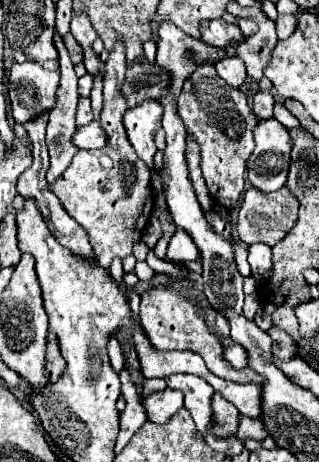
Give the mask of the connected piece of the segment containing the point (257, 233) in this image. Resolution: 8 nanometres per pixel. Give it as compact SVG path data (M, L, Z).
M250 187L244 191L242 207L236 221L236 231L240 241L246 245L266 243L268 247L274 247L274 243L282 241L286 233L294 227L296 219L298 219L298 199L288 191L288 187L282 187L274 193L264 193L258 191L256 187Z

